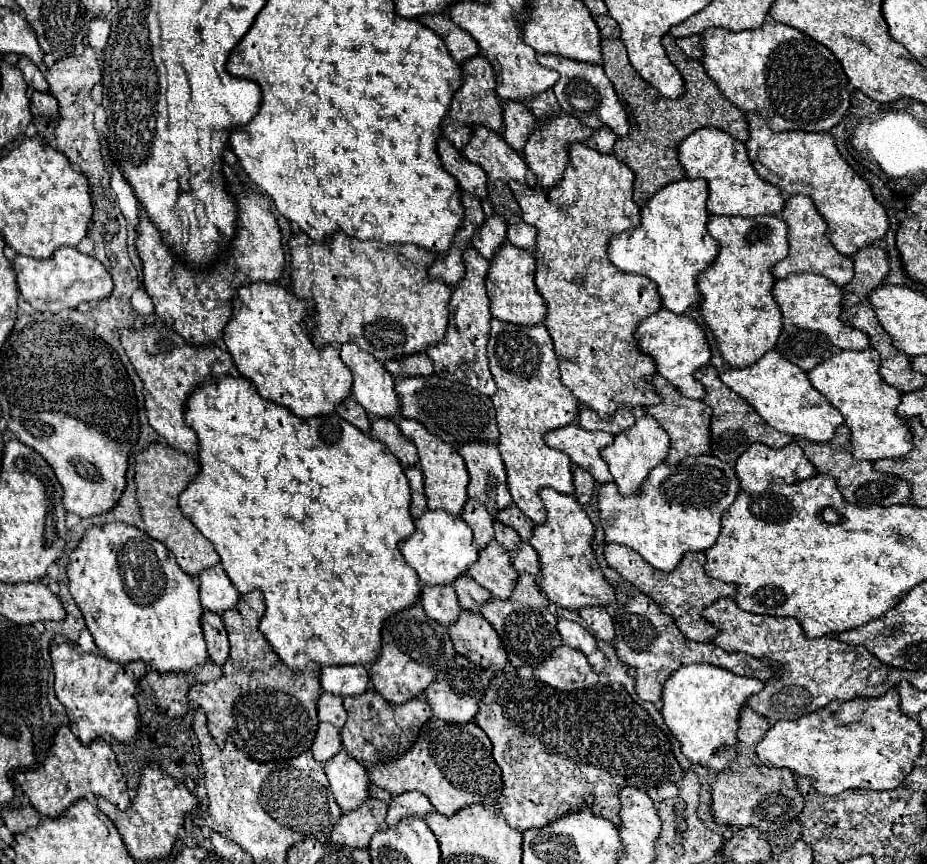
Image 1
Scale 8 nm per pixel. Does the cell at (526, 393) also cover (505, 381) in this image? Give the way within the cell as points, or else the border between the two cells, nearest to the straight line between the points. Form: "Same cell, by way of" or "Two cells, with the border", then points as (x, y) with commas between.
Same cell, by way of (516, 396)

